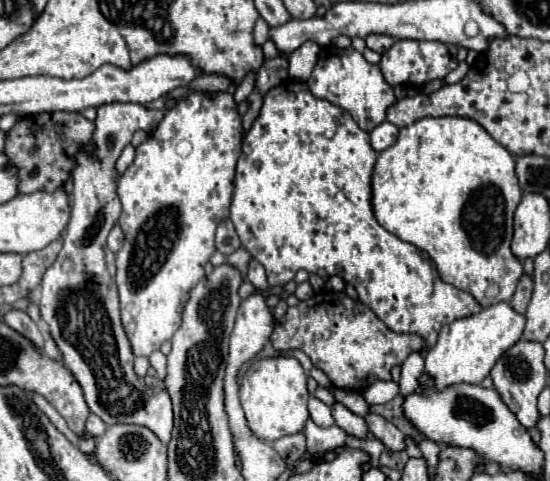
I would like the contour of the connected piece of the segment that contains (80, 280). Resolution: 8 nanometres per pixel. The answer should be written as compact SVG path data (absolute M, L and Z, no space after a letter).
M176 99L166 101L166 107L160 111L138 103L110 103L96 109L92 145L82 145L74 157L72 215L64 233L64 245L40 285L40 315L48 323L50 337L56 341L64 365L80 383L90 411L106 425L134 423L148 427L164 445L170 443L174 429L172 401L162 381L134 375L134 355L120 323L116 255L108 249L106 237L120 217L120 199L116 193L116 161L120 153L132 141L134 131L146 129L150 133L174 105Z

